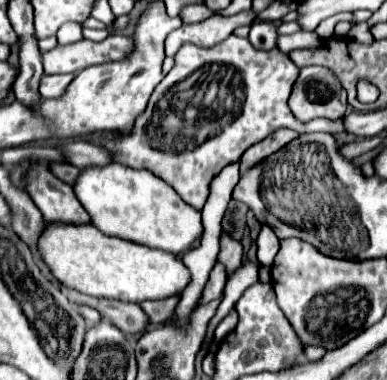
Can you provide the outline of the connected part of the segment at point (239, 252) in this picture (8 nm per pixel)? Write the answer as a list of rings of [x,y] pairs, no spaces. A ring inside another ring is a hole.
[[[222,232],[220,236],[220,252],[218,252],[218,262],[222,262],[226,266],[226,274],[230,276],[234,270],[238,270],[238,266],[242,264],[242,256],[244,256],[244,248],[238,240],[234,240],[230,234]]]

